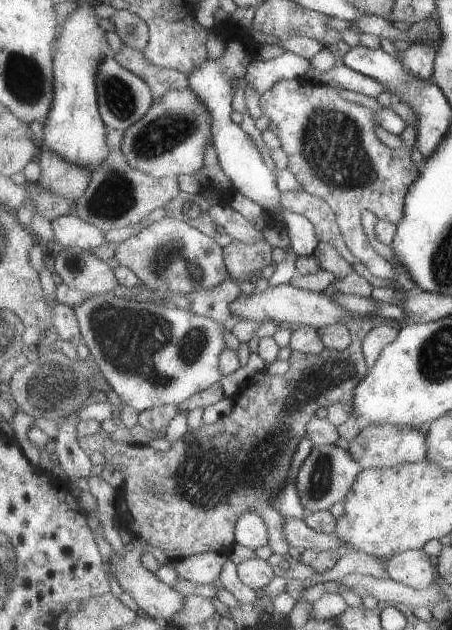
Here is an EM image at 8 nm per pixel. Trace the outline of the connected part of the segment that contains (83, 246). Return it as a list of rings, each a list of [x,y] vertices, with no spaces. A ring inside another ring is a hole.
[[[75,213],[59,216],[52,221],[55,249],[78,249],[91,251],[96,246],[102,246],[104,231],[97,226],[82,220]]]

